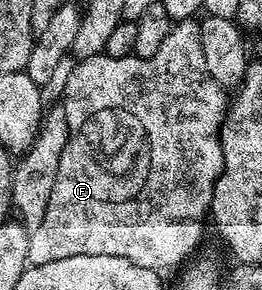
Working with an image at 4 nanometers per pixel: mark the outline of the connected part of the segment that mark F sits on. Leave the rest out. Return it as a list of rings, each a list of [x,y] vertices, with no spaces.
[[[194,19],[180,20],[172,27],[169,35],[165,38],[165,42],[161,42],[161,50],[157,50],[157,54],[153,54],[148,60],[142,60],[134,54],[123,58],[113,58],[106,54],[91,56],[87,60],[79,60],[76,68],[72,70],[71,77],[67,80],[67,85],[63,88],[63,97],[61,103],[65,110],[65,118],[69,118],[69,142],[65,142],[65,150],[61,150],[61,162],[57,166],[57,182],[53,182],[53,194],[49,194],[49,206],[45,206],[45,218],[31,232],[31,245],[29,246],[28,261],[32,265],[44,264],[45,262],[61,262],[64,256],[72,256],[75,253],[80,254],[82,258],[94,258],[98,252],[115,252],[115,260],[129,259],[137,266],[145,266],[152,268],[154,272],[162,273],[163,268],[175,268],[186,265],[196,254],[195,247],[203,240],[203,219],[208,219],[211,210],[211,199],[215,193],[215,183],[219,180],[219,175],[223,172],[223,141],[221,133],[229,107],[229,96],[225,89],[214,80],[212,74],[209,74],[209,68],[205,62],[205,51],[202,50],[202,34],[200,25]]]

